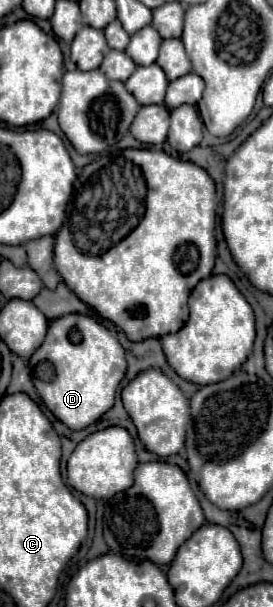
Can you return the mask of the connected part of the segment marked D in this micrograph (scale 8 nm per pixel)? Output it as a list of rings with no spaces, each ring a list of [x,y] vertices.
[[[67,314],[49,324],[47,338],[41,344],[41,348],[29,358],[29,364],[31,364],[31,368],[35,368],[43,360],[53,364],[53,368],[55,368],[53,378],[51,378],[51,374],[49,374],[49,378],[33,378],[33,384],[43,400],[43,404],[55,414],[55,418],[59,418],[71,430],[87,428],[89,424],[97,422],[113,406],[117,386],[123,380],[125,370],[127,370],[125,350],[119,344],[119,340],[103,324],[99,324],[95,318],[85,316],[85,314]]]

